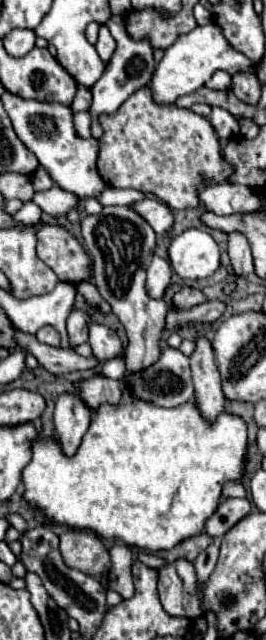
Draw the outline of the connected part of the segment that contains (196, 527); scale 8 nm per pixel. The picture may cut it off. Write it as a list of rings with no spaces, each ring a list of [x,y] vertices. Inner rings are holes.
[[[123,398],[115,406],[103,404],[93,412],[91,426],[89,426],[87,434],[83,436],[83,442],[79,444],[79,448],[73,456],[63,454],[61,442],[57,438],[43,438],[43,436],[35,438],[31,442],[31,462],[23,470],[23,486],[25,486],[23,498],[27,500],[27,504],[31,508],[37,508],[39,512],[43,512],[45,518],[49,518],[57,524],[65,524],[65,526],[75,528],[75,530],[91,530],[101,538],[113,538],[113,540],[119,540],[127,546],[137,546],[137,548],[153,550],[153,552],[169,550],[169,548],[177,546],[179,542],[203,532],[205,520],[217,510],[223,484],[229,482],[229,480],[241,480],[245,456],[247,456],[247,424],[239,416],[223,412],[223,414],[219,414],[219,418],[213,424],[209,424],[201,418],[199,410],[195,410],[195,402],[189,402],[189,404],[183,404],[183,406],[177,406],[177,408],[159,408],[159,406],[153,406],[153,404],[143,402],[143,400]]]

